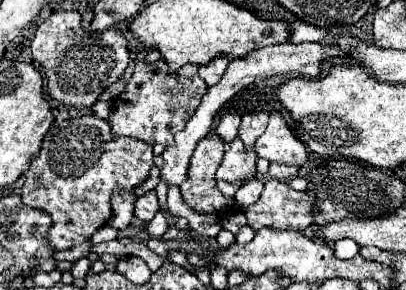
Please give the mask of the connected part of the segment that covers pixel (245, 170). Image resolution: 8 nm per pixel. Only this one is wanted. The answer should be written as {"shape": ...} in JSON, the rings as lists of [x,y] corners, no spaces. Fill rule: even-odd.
{"shape":[[[236,137],[226,149],[226,155],[216,171],[216,179],[244,185],[254,177],[256,177],[256,151],[254,149],[244,151],[240,137]]]}

